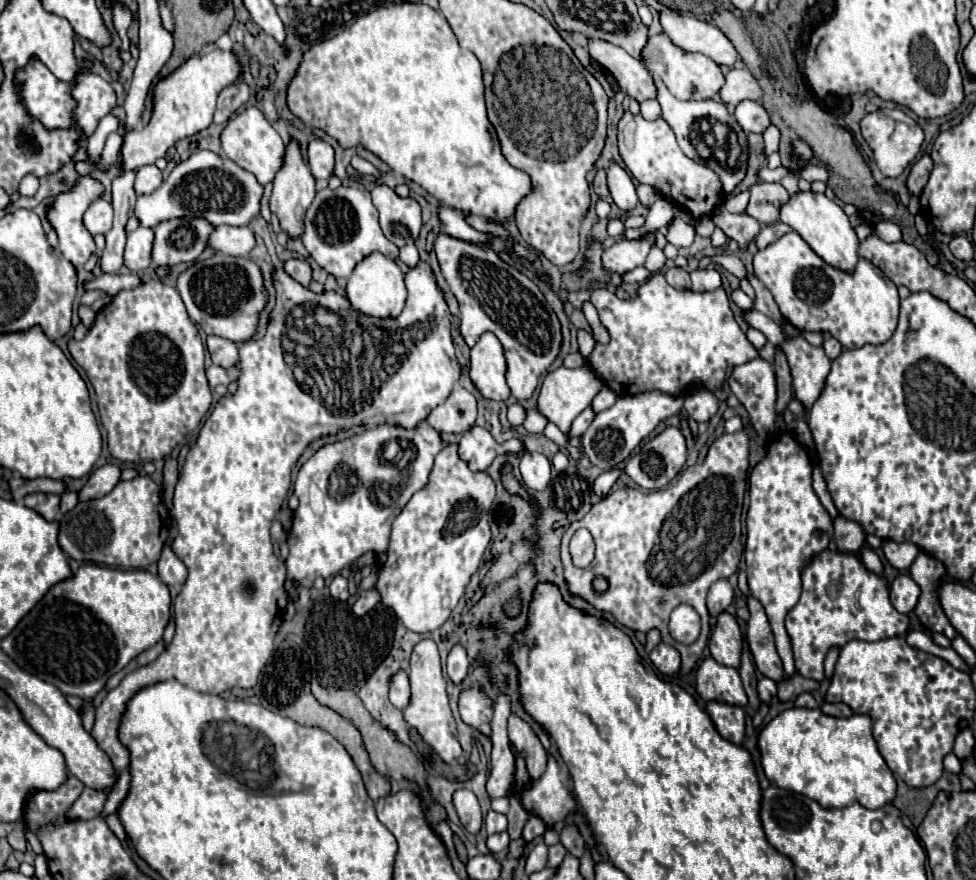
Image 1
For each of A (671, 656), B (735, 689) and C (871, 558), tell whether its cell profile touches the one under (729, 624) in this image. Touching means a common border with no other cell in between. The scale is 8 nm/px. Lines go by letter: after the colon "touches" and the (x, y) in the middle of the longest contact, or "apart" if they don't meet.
A: apart
B: touches (722, 663)
C: apart

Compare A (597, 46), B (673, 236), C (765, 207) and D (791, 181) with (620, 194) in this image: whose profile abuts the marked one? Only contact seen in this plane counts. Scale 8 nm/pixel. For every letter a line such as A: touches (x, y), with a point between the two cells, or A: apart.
A: apart
B: apart
C: apart
D: apart

